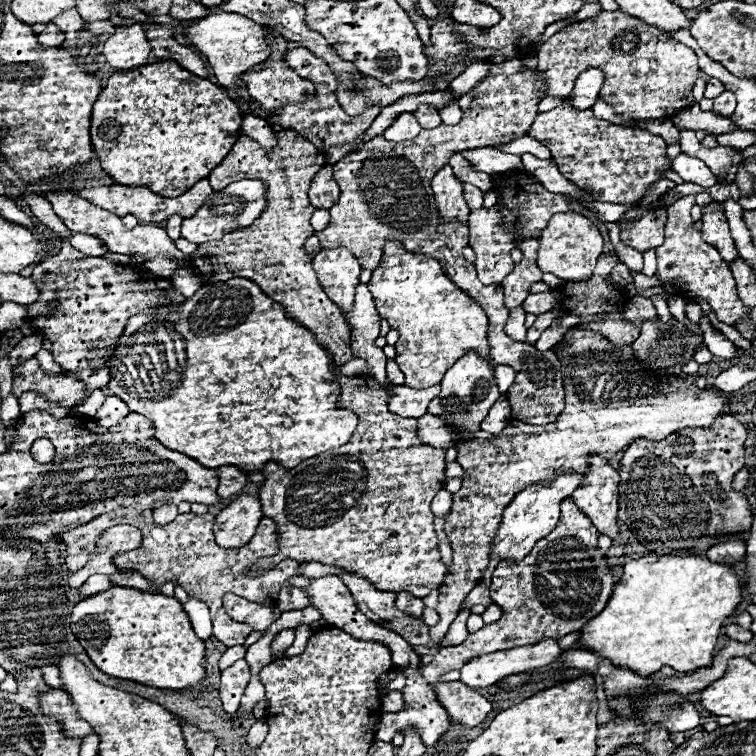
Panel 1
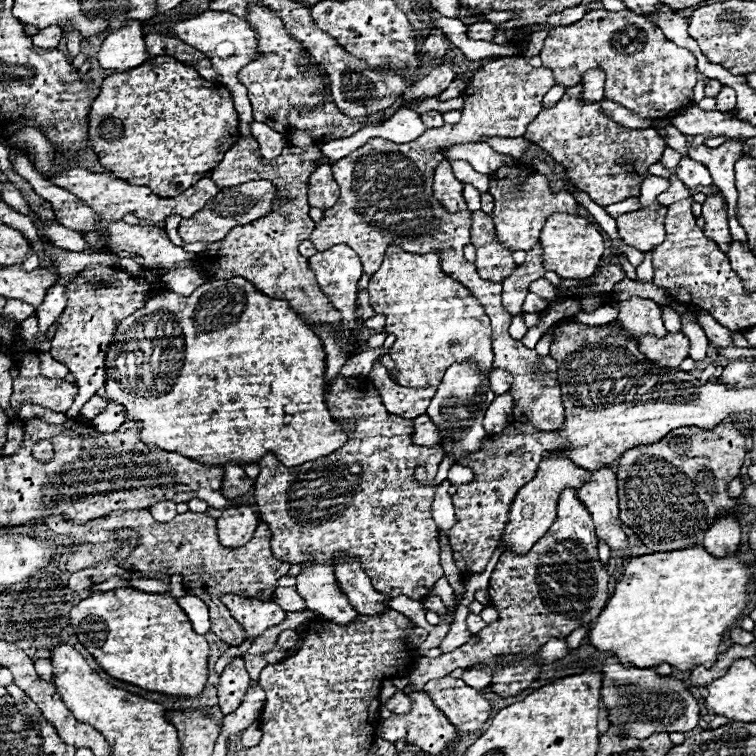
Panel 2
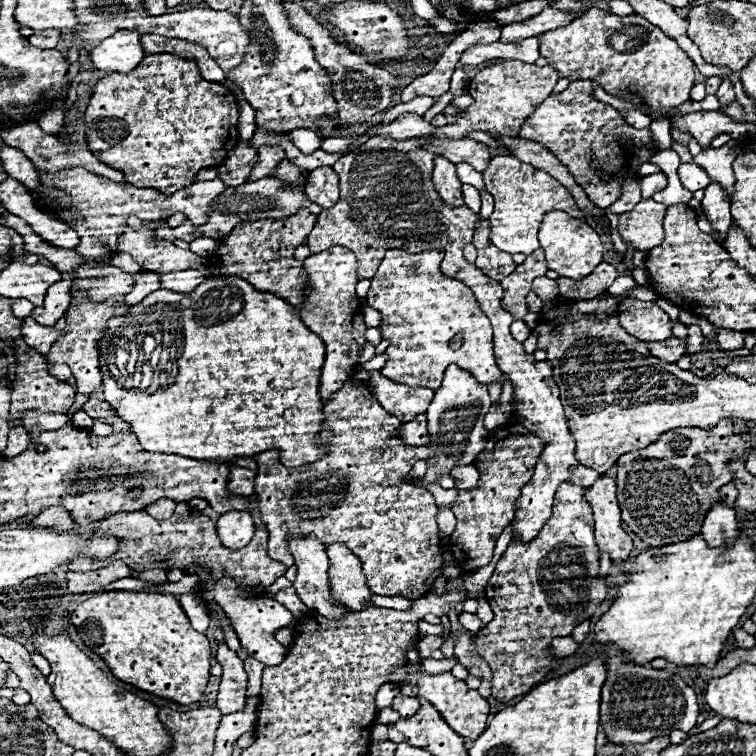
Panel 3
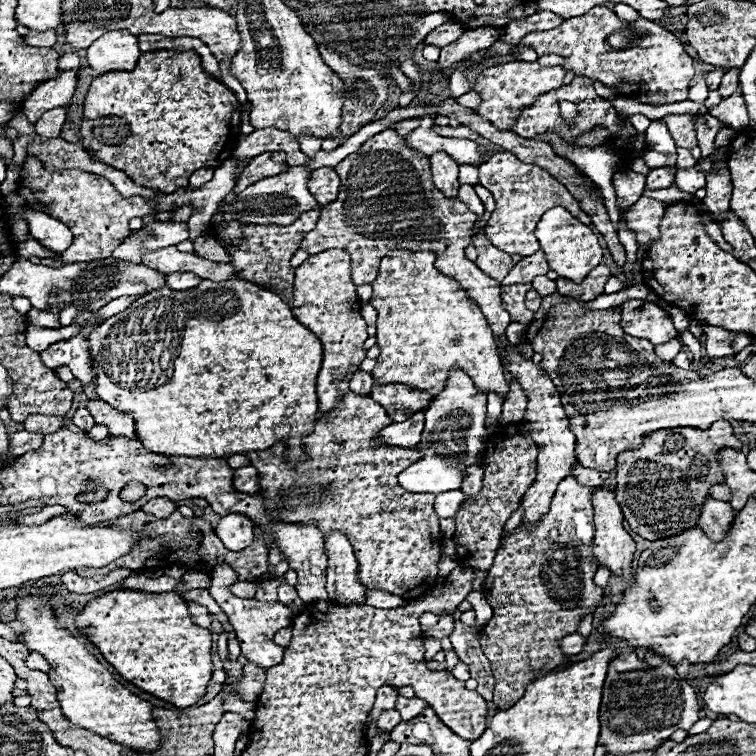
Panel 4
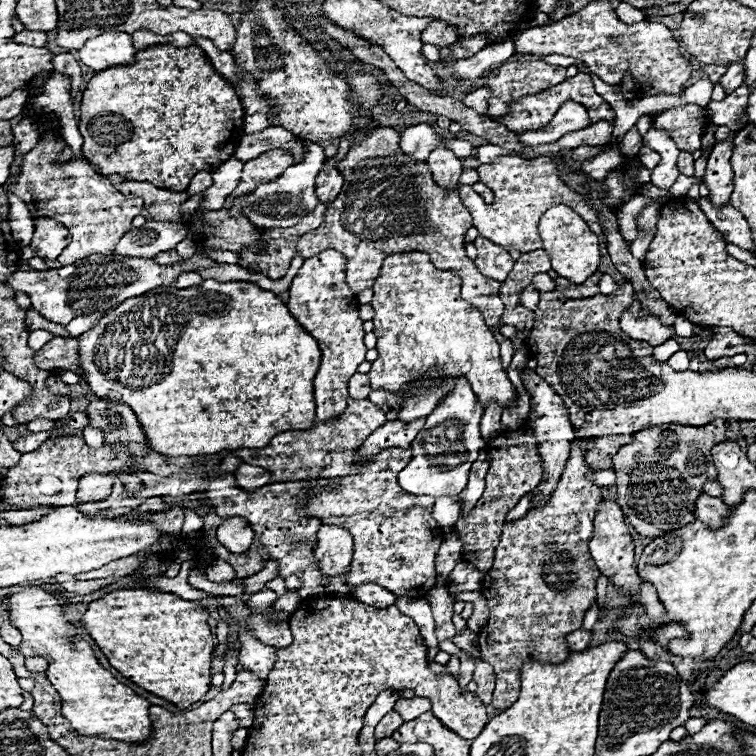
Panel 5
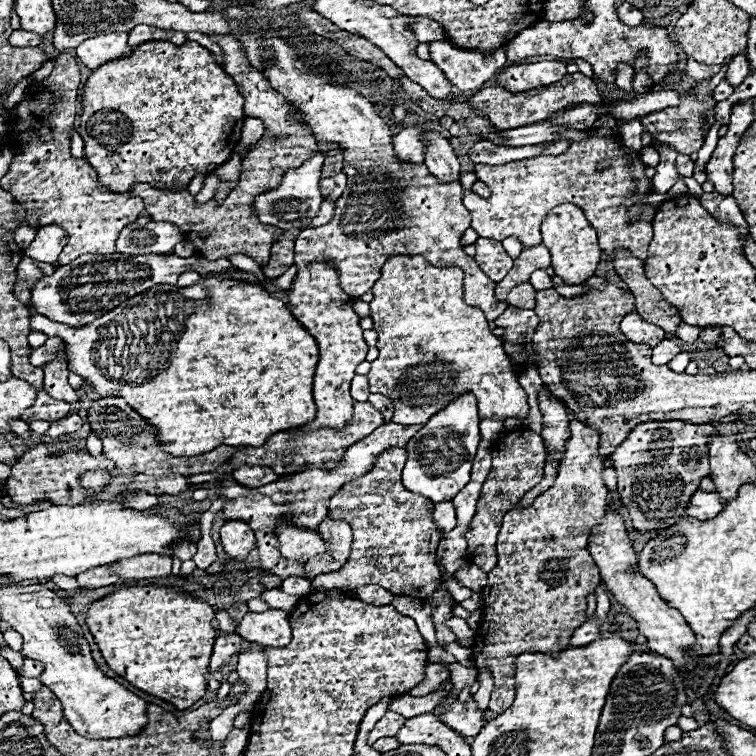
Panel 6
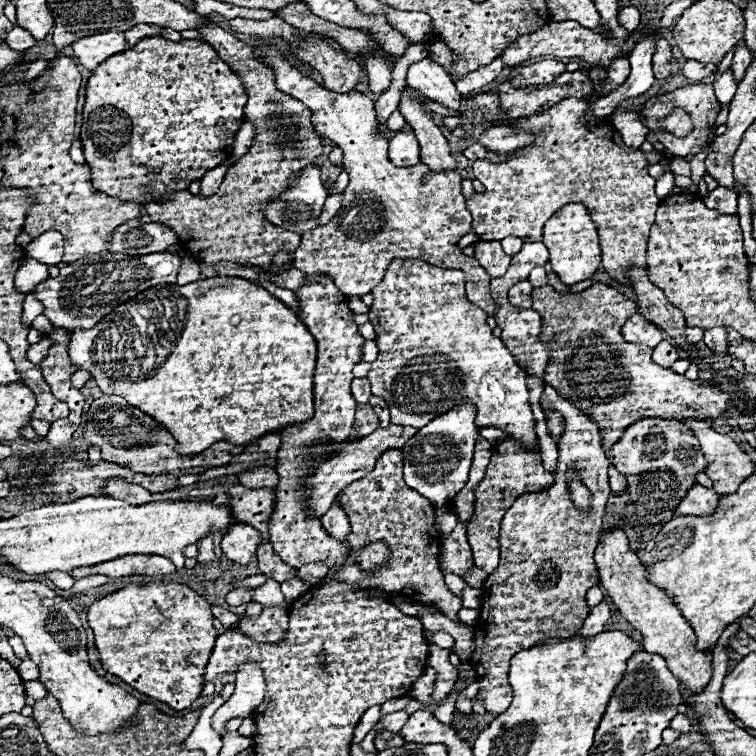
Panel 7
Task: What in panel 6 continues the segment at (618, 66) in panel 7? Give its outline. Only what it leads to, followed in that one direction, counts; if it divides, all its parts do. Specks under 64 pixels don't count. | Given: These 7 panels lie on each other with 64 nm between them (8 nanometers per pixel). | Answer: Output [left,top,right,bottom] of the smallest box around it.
[616,64,634,94]

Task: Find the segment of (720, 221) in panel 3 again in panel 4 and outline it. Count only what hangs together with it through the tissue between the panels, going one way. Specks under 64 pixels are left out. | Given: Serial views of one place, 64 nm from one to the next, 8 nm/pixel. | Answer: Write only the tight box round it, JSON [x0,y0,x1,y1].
[702,158,732,220]

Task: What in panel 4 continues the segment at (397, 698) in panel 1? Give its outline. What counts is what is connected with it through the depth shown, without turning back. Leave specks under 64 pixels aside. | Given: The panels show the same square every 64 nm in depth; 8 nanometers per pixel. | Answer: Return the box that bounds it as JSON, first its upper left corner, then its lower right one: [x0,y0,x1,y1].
[396,696,428,720]

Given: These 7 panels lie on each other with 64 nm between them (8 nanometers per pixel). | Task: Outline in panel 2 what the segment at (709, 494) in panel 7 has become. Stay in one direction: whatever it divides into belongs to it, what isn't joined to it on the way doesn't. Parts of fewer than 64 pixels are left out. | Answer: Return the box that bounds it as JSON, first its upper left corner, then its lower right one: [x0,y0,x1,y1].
[704,516,742,558]

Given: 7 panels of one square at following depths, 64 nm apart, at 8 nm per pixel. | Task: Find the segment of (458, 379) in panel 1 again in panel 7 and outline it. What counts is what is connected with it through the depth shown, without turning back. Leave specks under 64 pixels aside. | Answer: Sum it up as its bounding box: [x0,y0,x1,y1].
[402,402,478,506]

